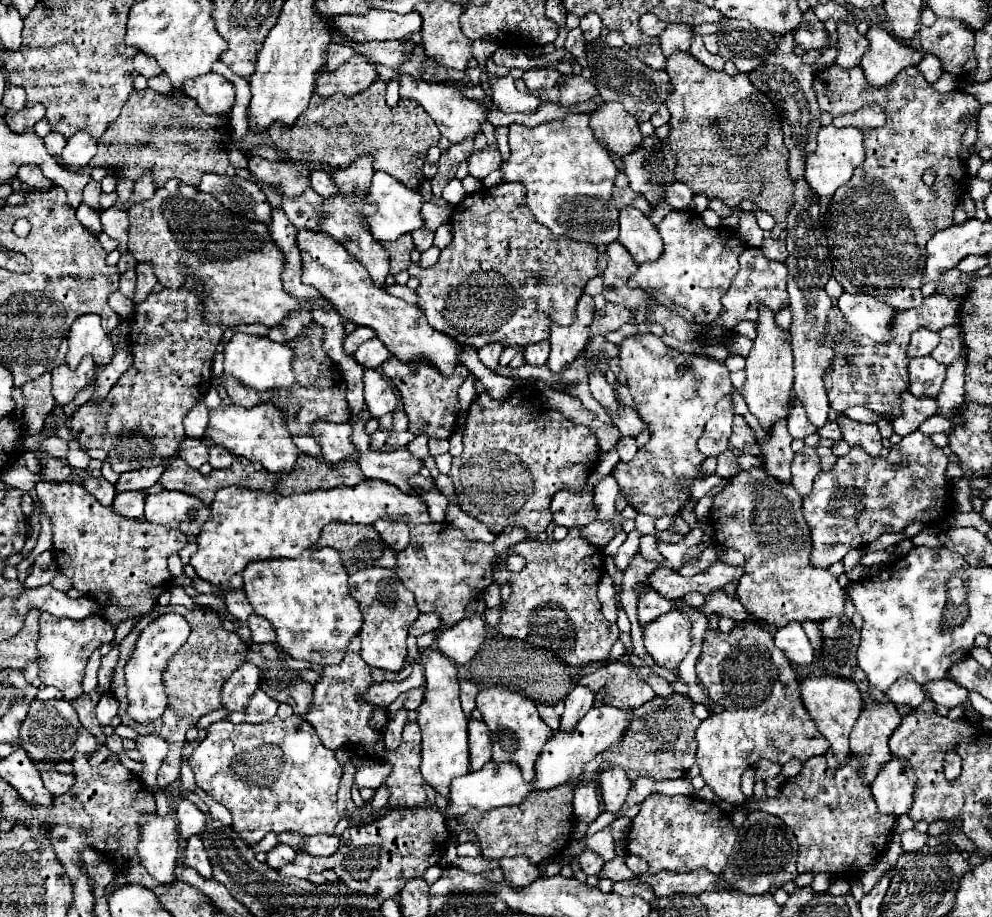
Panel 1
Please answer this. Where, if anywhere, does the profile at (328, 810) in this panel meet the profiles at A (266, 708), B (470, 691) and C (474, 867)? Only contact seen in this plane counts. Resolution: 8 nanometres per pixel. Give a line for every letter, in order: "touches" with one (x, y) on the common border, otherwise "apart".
A: touches (260, 722)
B: apart
C: apart

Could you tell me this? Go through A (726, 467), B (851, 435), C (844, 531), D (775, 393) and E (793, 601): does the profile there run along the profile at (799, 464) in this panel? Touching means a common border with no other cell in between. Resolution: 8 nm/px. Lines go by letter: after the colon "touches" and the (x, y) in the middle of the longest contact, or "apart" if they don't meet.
A: apart
B: apart
C: touches (813, 484)
D: apart
E: touches (796, 489)

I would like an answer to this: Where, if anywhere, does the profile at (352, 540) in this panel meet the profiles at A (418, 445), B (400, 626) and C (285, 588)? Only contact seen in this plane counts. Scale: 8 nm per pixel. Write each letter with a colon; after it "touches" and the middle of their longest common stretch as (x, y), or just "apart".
A: apart
B: touches (371, 567)
C: touches (338, 552)

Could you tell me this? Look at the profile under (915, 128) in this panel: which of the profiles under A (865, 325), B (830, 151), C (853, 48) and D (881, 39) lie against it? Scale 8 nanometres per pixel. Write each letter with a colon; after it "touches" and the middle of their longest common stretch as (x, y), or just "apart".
A: touches (873, 297)
B: touches (859, 166)
C: touches (846, 67)
D: touches (889, 82)

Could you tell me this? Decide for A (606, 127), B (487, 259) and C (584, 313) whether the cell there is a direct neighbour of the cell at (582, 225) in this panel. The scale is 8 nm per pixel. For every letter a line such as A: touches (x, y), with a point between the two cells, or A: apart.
A: touches (596, 137)
B: touches (543, 224)
C: apart

